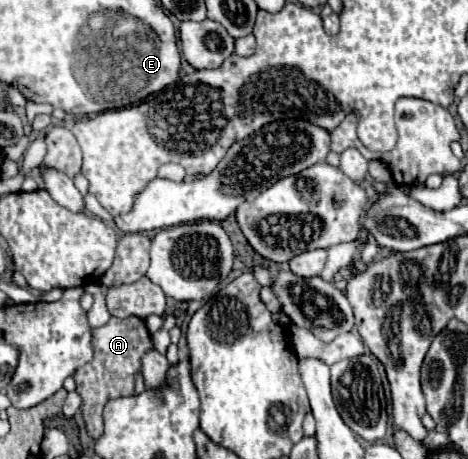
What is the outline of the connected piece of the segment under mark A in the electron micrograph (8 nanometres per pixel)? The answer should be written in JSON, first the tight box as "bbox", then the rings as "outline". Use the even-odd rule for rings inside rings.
{"bbox":[73,318,153,442],"outline":[[[111,318],[105,326],[93,328],[93,350],[95,356],[89,364],[81,366],[73,378],[77,382],[77,392],[83,398],[83,420],[87,426],[87,434],[97,442],[103,436],[103,406],[111,398],[119,396],[133,396],[135,388],[135,374],[141,372],[141,358],[153,350],[151,334],[141,318]]]}

